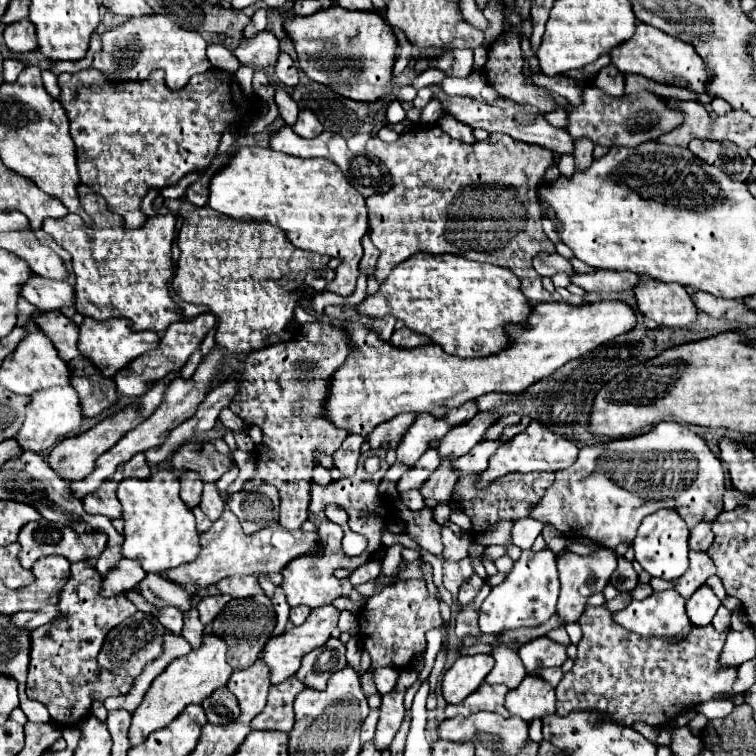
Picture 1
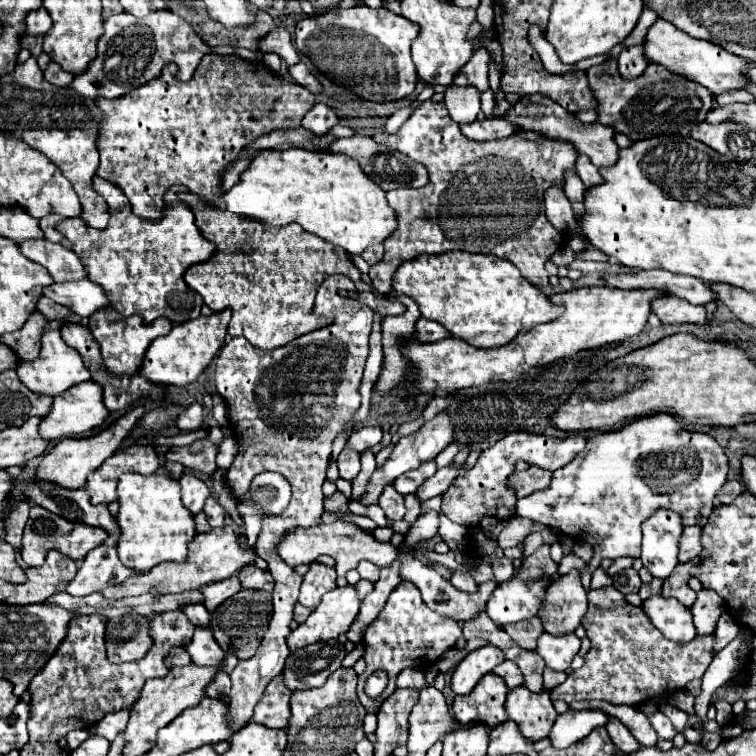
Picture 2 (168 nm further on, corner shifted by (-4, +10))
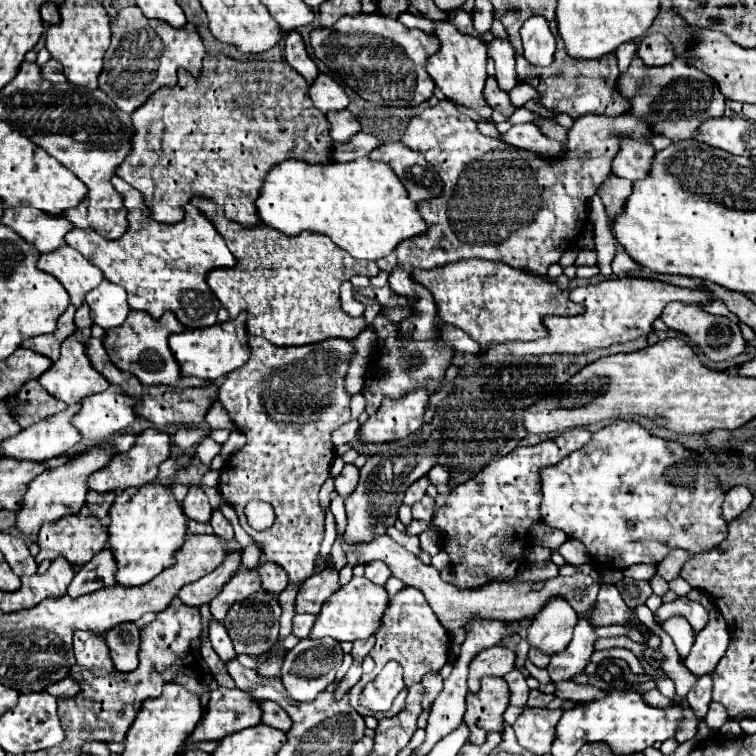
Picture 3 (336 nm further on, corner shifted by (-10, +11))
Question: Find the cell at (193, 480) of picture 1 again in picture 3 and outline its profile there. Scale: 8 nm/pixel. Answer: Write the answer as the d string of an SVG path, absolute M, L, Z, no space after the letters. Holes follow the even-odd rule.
M191 485L189 487L189 493L187 493L185 501L183 501L183 509L185 509L185 513L187 513L189 519L201 521L201 523L209 521L211 511L213 511L211 505L209 505L209 501L207 501L207 495L201 491L199 485Z

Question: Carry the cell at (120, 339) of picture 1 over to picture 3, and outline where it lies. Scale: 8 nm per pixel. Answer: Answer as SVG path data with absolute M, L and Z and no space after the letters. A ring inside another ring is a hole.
M131 311L127 321L115 329L107 329L103 335L103 345L107 349L107 355L111 357L111 363L115 363L121 371L127 371L135 375L143 385L171 385L171 387L203 387L205 381L199 379L181 379L179 377L179 365L175 365L175 359L171 357L167 337L171 333L181 333L185 327L177 321L175 313L165 313L159 321L155 321L149 313L143 311Z

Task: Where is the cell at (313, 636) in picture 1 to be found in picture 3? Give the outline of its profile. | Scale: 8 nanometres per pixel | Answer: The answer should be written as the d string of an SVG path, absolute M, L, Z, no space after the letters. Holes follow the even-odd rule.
M353 577L347 585L343 585L339 589L339 593L333 593L327 599L321 613L315 619L309 639L323 639L323 637L333 637L337 641L367 639L381 625L381 617L383 617L383 611L387 609L387 605L389 605L387 591L383 587L373 585L365 577Z

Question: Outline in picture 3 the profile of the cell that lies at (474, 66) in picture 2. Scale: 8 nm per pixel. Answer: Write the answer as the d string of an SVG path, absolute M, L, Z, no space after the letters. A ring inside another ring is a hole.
M489 77L489 79L487 79L487 85L485 85L485 89L483 89L483 97L485 97L485 101L487 101L489 107L499 109L505 117L509 117L509 115L515 111L515 107L509 103L509 95L503 93L503 91L497 87L495 77Z

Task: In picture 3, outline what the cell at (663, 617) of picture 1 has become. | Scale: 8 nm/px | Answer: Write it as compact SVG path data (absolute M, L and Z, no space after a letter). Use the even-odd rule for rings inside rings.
M673 615L667 621L663 621L661 627L671 635L681 659L685 659L691 645L693 645L693 641L695 641L695 631L689 625L689 621L685 617L681 617L681 615Z

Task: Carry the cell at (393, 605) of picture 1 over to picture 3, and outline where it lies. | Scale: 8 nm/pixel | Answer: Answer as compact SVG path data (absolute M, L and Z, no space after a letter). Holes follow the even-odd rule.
M403 587L403 589L389 601L389 607L387 607L387 611L385 611L385 615L383 615L381 627L377 629L375 637L377 637L375 647L373 647L371 653L369 653L369 655L373 657L373 661L375 661L375 669L373 669L369 675L363 675L361 681L351 689L349 703L351 703L351 707L353 707L359 715L363 715L363 717L375 715L377 719L381 719L381 717L393 717L393 715L397 715L397 713L403 709L403 699L407 697L409 685L419 683L425 673L437 673L437 671L447 663L451 639L449 639L447 629L441 625L441 621L439 621L437 615L433 613L433 609L427 605L423 593L421 593L419 589L415 589L415 587ZM389 661L397 661L397 663L403 667L403 671L405 671L405 689L395 697L395 703L393 703L393 707L391 707L389 711L385 711L385 713L375 713L375 711L365 709L365 707L359 705L359 695L361 695L361 691L363 691L363 687L365 687L369 681L373 681L373 679L377 677L377 673L383 669L383 665L389 663Z

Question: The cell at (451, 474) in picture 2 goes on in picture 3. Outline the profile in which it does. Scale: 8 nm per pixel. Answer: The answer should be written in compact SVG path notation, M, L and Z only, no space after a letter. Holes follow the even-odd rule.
M425 495L421 501L417 501L411 509L413 509L413 519L423 519L427 523L431 523L433 517L433 507L435 507L435 499L431 495Z

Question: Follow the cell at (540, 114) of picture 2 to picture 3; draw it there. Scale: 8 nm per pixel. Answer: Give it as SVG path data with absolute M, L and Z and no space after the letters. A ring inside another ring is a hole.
M619 137L619 153L613 159L613 173L629 181L647 177L653 155L655 149L649 143L639 143L631 137Z

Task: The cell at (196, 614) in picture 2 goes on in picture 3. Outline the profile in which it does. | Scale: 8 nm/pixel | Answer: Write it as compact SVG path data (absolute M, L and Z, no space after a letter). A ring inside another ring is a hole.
M215 617L209 619L209 641L211 641L215 653L217 653L223 661L237 657L237 653L235 653L235 649L233 649L233 645L231 645L231 639L229 639L229 635L227 635L227 631L225 631L225 627L223 627Z

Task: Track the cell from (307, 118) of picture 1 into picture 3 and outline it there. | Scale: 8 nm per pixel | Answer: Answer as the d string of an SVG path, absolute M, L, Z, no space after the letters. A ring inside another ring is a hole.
M347 109L329 111L327 121L329 121L329 135L339 143L347 143L351 135L361 131L361 125L359 125L357 117Z

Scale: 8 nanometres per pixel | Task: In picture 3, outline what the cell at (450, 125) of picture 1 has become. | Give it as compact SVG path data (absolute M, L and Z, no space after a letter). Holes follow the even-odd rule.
M523 123L523 125L513 125L507 133L501 133L499 137L503 143L521 147L521 149L531 149L535 153L543 153L543 155L553 155L561 153L563 145L559 141L553 141L549 137L545 137L537 125L533 123Z

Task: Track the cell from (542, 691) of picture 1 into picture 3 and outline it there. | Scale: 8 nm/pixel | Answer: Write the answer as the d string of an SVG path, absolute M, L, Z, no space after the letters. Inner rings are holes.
M523 707L523 713L513 725L519 745L535 755L549 753L559 717L561 711L551 711L543 707Z

